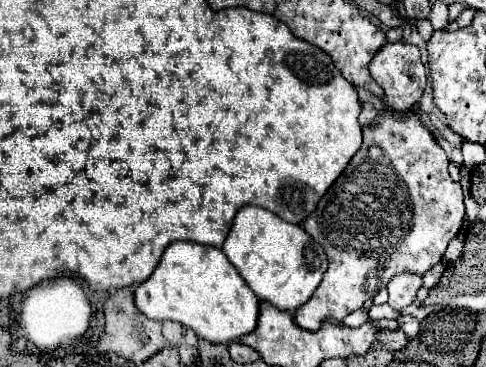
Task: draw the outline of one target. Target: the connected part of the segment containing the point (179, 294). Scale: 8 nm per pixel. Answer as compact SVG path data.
M178 240L178 242L172 242L164 250L156 270L150 274L148 280L144 280L136 288L134 304L150 320L160 320L160 322L172 320L172 322L178 322L186 328L192 328L200 338L204 338L208 342L228 344L228 342L238 340L244 334L250 334L256 328L260 300L248 288L248 284L242 280L238 270L232 266L232 262L226 258L226 254L220 248Z

